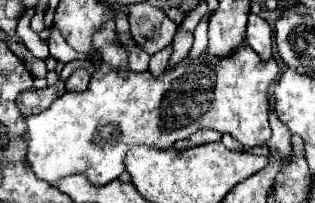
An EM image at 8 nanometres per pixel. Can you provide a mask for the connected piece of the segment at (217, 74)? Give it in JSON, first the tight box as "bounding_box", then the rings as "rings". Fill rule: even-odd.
{"bounding_box":[26,45,278,185],"rings":[[[240,45],[240,49],[236,49],[236,53],[232,53],[232,57],[204,57],[204,53],[196,59],[182,59],[174,69],[166,69],[162,75],[154,77],[150,71],[142,71],[136,73],[130,67],[122,67],[122,69],[114,69],[108,63],[100,63],[100,67],[92,73],[90,85],[86,91],[82,93],[72,93],[66,91],[62,97],[58,97],[50,109],[38,113],[38,115],[30,115],[26,117],[26,125],[28,125],[28,163],[32,165],[32,171],[36,173],[38,179],[44,179],[48,183],[56,183],[58,179],[66,177],[66,175],[76,175],[76,173],[86,173],[90,177],[90,181],[94,185],[106,185],[114,179],[118,179],[124,173],[124,157],[128,147],[132,145],[150,145],[150,147],[158,147],[158,149],[168,149],[172,147],[176,141],[190,137],[196,129],[206,127],[206,129],[214,129],[220,133],[230,133],[234,139],[238,139],[244,147],[256,147],[256,145],[264,145],[270,139],[270,125],[268,125],[268,87],[272,81],[276,81],[278,77],[278,65],[274,59],[268,61],[260,61],[260,57],[256,57],[256,53],[252,53],[252,49],[248,49],[248,45]]]}

